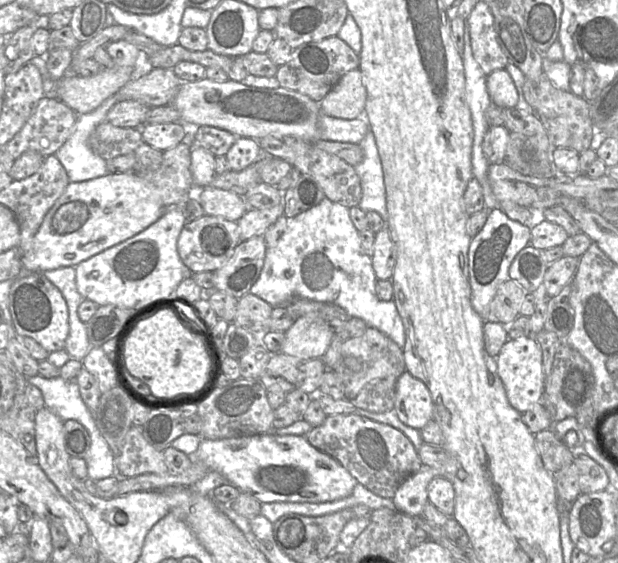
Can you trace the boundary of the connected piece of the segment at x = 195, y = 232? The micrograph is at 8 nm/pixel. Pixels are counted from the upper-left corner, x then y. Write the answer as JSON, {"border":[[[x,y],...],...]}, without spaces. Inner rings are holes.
{"border":[[[205,214],[185,224],[177,240],[177,250],[189,273],[215,272],[229,260],[240,242],[237,222]]]}

